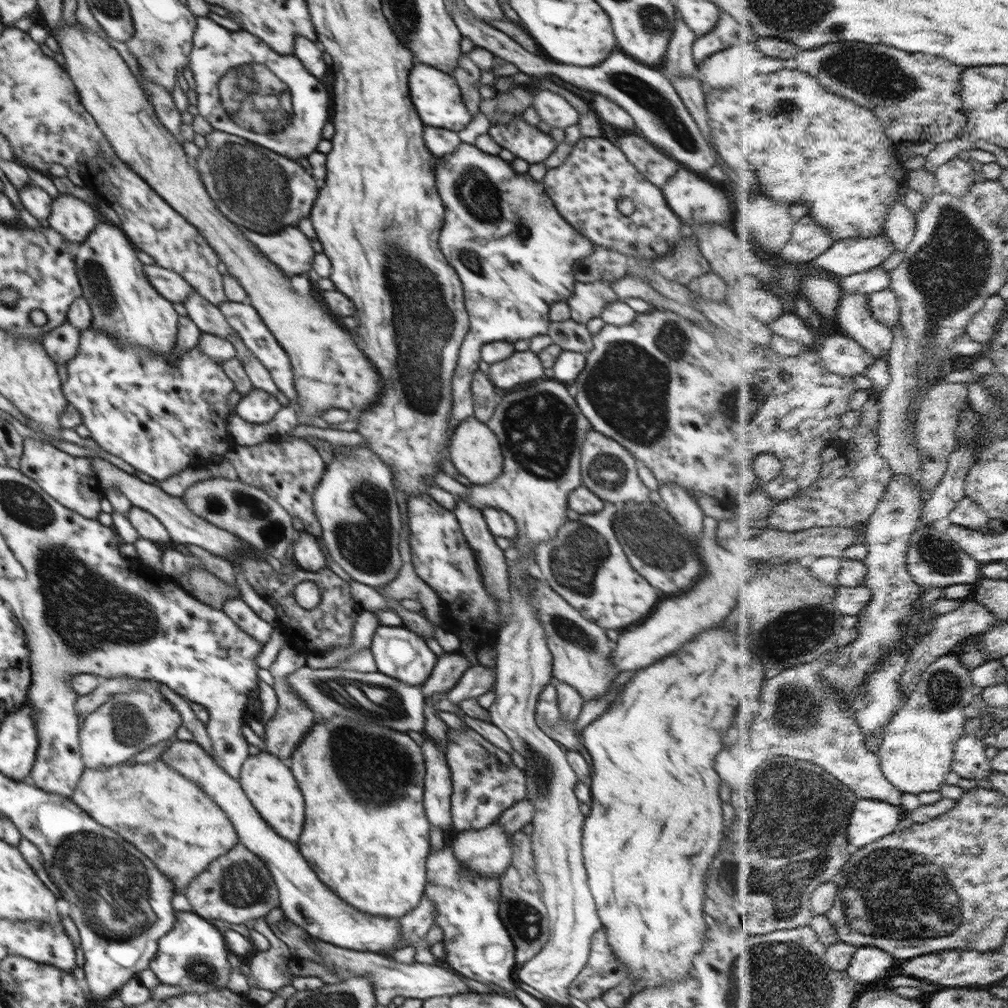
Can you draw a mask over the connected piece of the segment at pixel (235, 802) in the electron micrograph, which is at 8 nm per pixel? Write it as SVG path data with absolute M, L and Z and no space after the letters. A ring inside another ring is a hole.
M176 739L161 755L168 766L174 768L180 776L194 782L202 792L210 795L234 825L239 842L259 859L262 859L274 877L278 887L280 904L288 921L304 929L312 937L323 940L340 948L355 951L383 952L401 944L403 934L398 919L386 919L366 914L339 896L336 896L310 868L299 851L296 843L281 836L260 816L254 805L240 787L238 780L231 778L223 768L216 764L214 758L194 741Z

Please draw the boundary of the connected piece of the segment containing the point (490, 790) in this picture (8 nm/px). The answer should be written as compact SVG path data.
M448 727L445 757L452 780L451 817L456 830L470 831L486 828L507 808L526 799L526 773L512 762L510 753L488 742L469 727L456 730Z

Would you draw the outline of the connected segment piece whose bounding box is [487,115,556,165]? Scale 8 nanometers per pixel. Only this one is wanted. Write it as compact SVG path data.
M516 115L508 125L491 122L487 133L502 149L509 150L529 165L547 160L556 149L550 133L546 134L538 127L532 127L522 120L522 115Z

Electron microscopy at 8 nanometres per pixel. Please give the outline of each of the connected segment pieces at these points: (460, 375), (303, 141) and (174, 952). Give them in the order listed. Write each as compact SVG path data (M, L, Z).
M464 143L448 156L439 158L435 169L436 187L445 207L440 250L460 276L469 315L469 329L461 344L452 379L453 405L448 425L452 434L462 420L473 415L470 386L474 373L479 370L482 346L496 340L515 343L536 334L547 334L551 323L550 306L570 299L577 281L573 277L572 265L578 258L590 256L594 245L557 212L542 182L534 181L528 172L516 173L510 162L498 155L486 154L476 146Z
M208 16L198 17L193 36L193 47L189 54L189 67L196 81L199 113L214 129L240 136L250 142L256 142L261 147L264 146L264 148L286 158L292 158L296 162L316 151L318 142L323 139L322 128L326 126L328 116L330 116L330 112L328 112L330 96L328 96L326 88L320 84L320 80L314 78L312 74L308 74L306 67L294 54L278 54L257 36L244 29L230 31Z
M178 910L175 911L173 928L159 940L157 955L149 962L149 969L162 984L180 986L186 994L204 994L227 988L231 969L227 951L222 930L216 928L211 920L192 911Z

